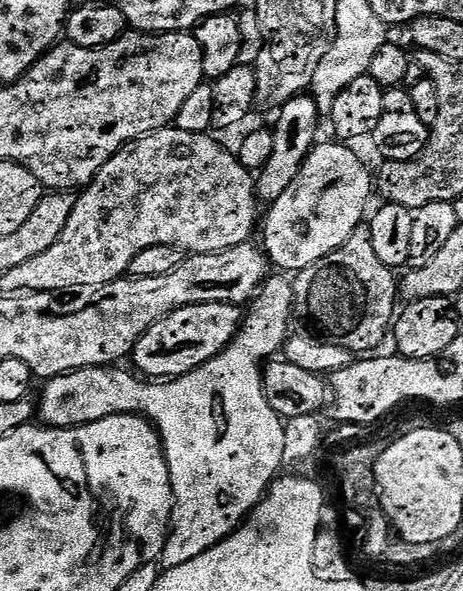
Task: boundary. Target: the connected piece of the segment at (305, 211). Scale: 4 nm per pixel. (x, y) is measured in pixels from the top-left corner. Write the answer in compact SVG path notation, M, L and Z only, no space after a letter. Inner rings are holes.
M342 141L333 142L319 142L312 148L304 165L300 165L292 185L288 185L288 189L284 189L284 193L280 193L280 197L272 200L269 204L270 212L267 215L265 212L264 226L261 228L261 231L263 230L263 241L261 240L261 242L264 244L266 258L277 270L278 267L282 270L279 272L297 273L308 269L308 265L316 265L316 261L320 261L324 257L328 257L328 253L340 249L340 245L344 245L344 241L348 241L348 237L352 237L354 230L363 226L364 220L367 218L366 202L370 199L370 191L372 195L371 168L369 171L362 164L361 157L350 148L353 146Z

